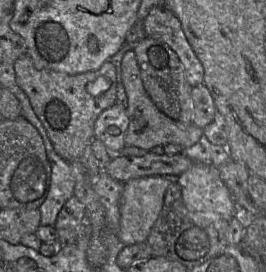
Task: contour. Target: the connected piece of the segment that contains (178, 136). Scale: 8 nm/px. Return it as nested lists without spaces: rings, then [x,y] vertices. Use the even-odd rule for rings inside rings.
[[[128,50],[121,63],[122,84],[127,94],[126,111],[129,127],[125,134],[126,146],[134,146],[150,151],[153,147],[168,143],[181,145],[184,149],[195,145],[204,135],[203,128],[193,123],[174,120],[163,113],[147,93],[140,75],[140,69],[133,50]]]

